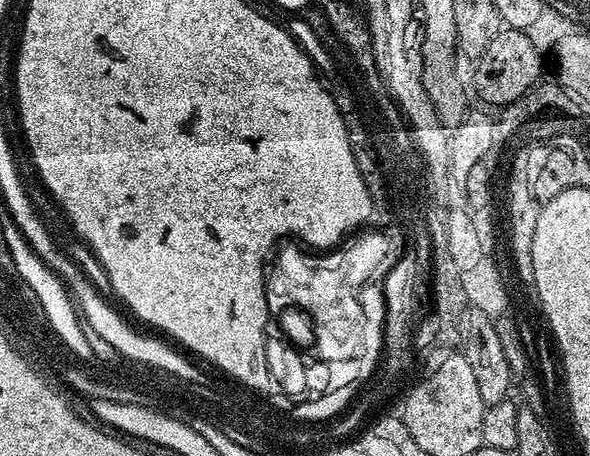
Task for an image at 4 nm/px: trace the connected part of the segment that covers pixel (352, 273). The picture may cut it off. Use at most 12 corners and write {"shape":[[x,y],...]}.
{"shape":[[283,248],[281,305],[315,314],[320,360],[367,357],[384,332],[378,248]]}

